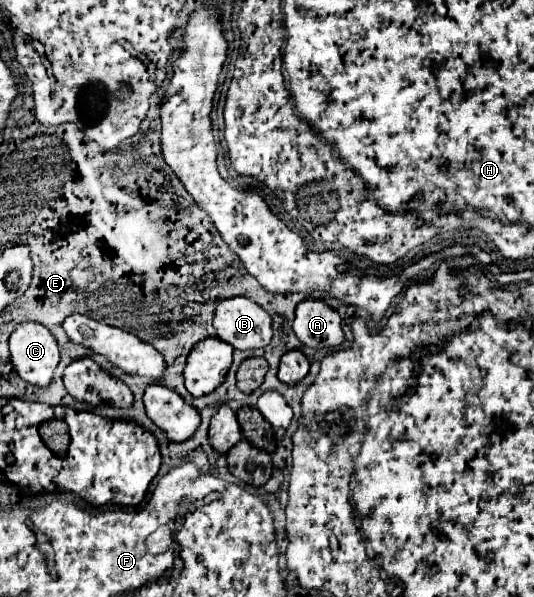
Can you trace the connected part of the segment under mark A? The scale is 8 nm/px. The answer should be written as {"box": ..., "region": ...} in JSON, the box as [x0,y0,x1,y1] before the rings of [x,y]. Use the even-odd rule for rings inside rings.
{"box":[294,298,344,348],"region":[[[304,298],[296,306],[294,332],[304,346],[326,348],[344,342],[340,314],[318,298]]]}

